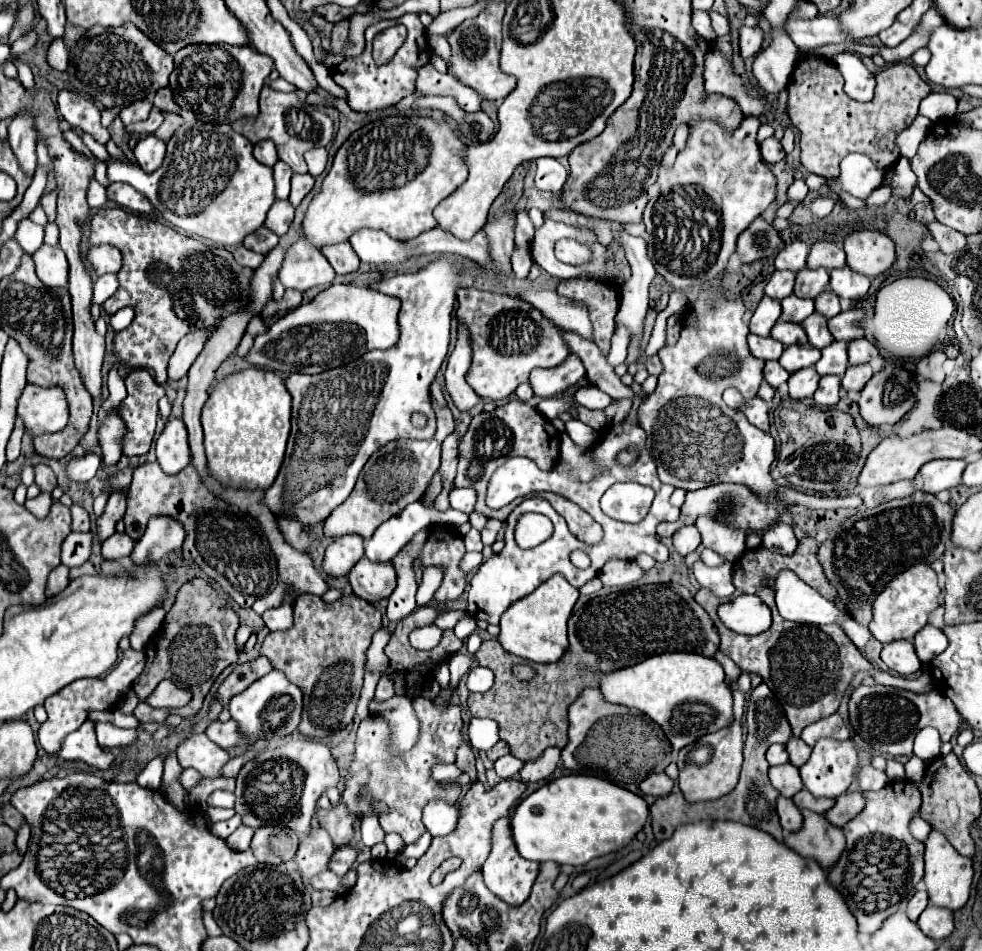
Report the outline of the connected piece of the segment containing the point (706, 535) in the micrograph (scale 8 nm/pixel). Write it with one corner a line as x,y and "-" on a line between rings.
712,515
698,517
696,527
702,533
702,545
720,553
728,561
736,561
746,549
746,533
736,531
736,527
728,527
728,523
712,519

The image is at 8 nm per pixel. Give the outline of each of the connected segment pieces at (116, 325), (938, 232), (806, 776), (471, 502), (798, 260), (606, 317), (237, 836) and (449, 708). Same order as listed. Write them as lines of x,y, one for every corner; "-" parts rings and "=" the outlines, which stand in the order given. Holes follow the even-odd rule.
124,307
110,317
110,327
114,331
122,331
122,329
126,329
130,325
132,319
134,319
134,307
=
930,221
930,223
926,223
926,227
932,233
932,237
938,241
938,245
944,253
956,253
966,247
966,235
962,235
958,231
950,229
938,221
=
824,737
824,739
818,739
818,743
812,749
810,759
800,767
800,775
802,775
804,787
812,795
836,799
856,779
858,769
860,769
860,759
858,759
858,751
856,751
856,745
854,745
852,739
838,741
838,739
832,739
832,737
=
454,489
450,493
450,507
464,511
464,513
472,513
476,505
476,491
472,489
=
792,241
776,255
776,269
788,269
794,273
804,269
808,259
808,249
810,247
804,241
=
570,279
560,281
558,295
580,301
588,307
596,345
604,355
608,355
610,337
614,333
614,315
620,305
620,291
614,285
600,283
596,279
=
240,825
228,839
228,847
234,849
234,851
248,851
250,849
250,841
252,841
252,835
254,835
254,829
246,827
246,825
=
418,697
412,701
416,717
420,719
420,735
412,751
404,755
392,755
388,751
390,743
390,727
384,717
368,715
362,719
358,733
356,733
356,753
344,777
344,791
338,805
330,809
318,809
316,817
318,823
330,833
336,847
346,847
354,835
356,827
364,819
364,815
376,813
380,827
386,833
398,833
404,843
414,843
426,829
422,825
422,809
430,799
446,797
448,801
456,803
460,797
460,787
442,789
432,777
430,767
436,763
454,763
456,749
462,743
460,727
462,727
461,709
456,703
448,703
446,707
436,705
430,699
-
374,801
382,801
388,807
388,813
374,811

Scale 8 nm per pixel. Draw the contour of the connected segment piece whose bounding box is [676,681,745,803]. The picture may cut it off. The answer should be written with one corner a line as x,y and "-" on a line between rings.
737,681
731,686
733,696
734,723
732,727
724,727
716,733
704,735
694,745
688,745
680,749
678,753
678,771
680,771
680,789
686,797
686,801
710,801
718,799
726,793
730,793
738,783
738,773
742,766
742,725
741,719
744,714
745,694
739,690

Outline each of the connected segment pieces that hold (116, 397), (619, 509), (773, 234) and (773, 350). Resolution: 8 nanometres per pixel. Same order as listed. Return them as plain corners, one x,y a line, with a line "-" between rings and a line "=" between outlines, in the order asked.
118,363
110,369
110,375
108,375
108,391
110,391
110,401
112,401
112,405
114,407
118,407
118,403
122,403
124,401
124,397
126,397
126,387
124,387
124,381
122,381
122,377
118,375
=
616,483
602,497
602,511
618,521
642,521
652,505
654,491
638,483
=
762,217
754,219
754,223
738,237
736,253
742,257
744,263
752,263
756,259
770,257
780,243
778,231
766,223
=
748,335
748,345
754,357
758,359
780,359
784,345
772,337
756,337
756,335

